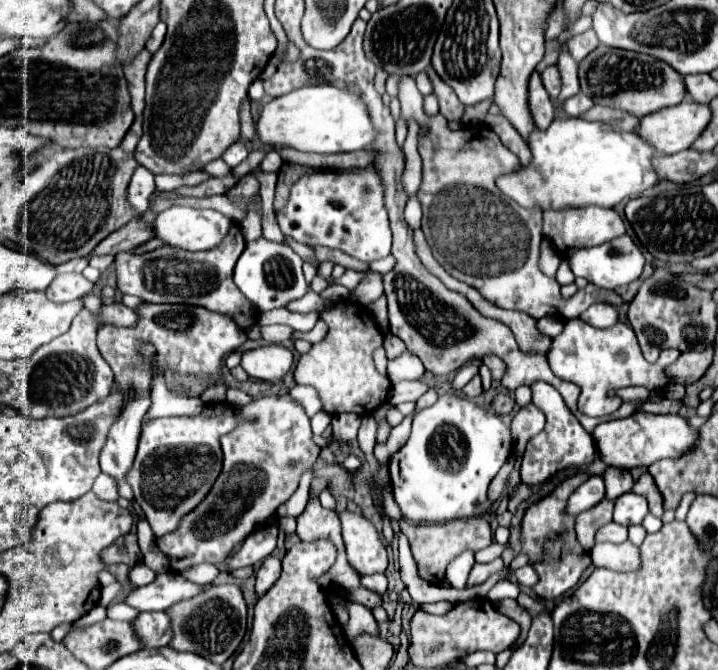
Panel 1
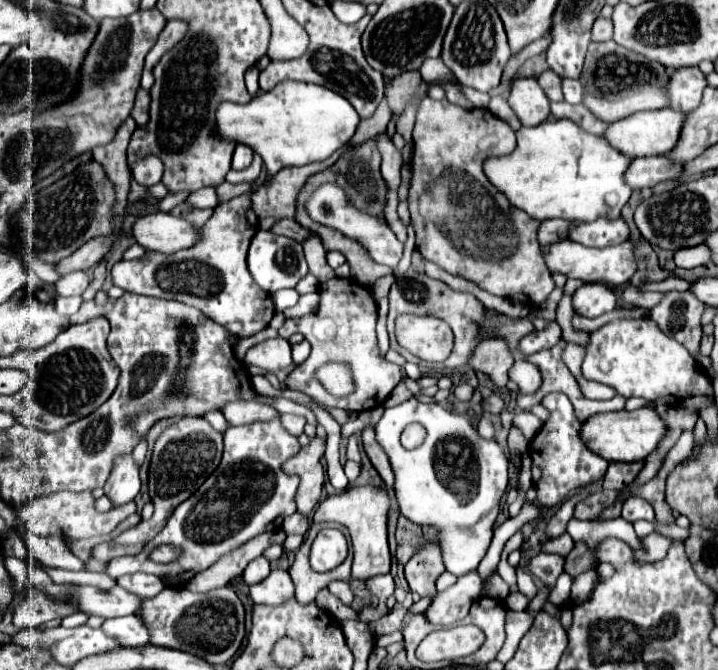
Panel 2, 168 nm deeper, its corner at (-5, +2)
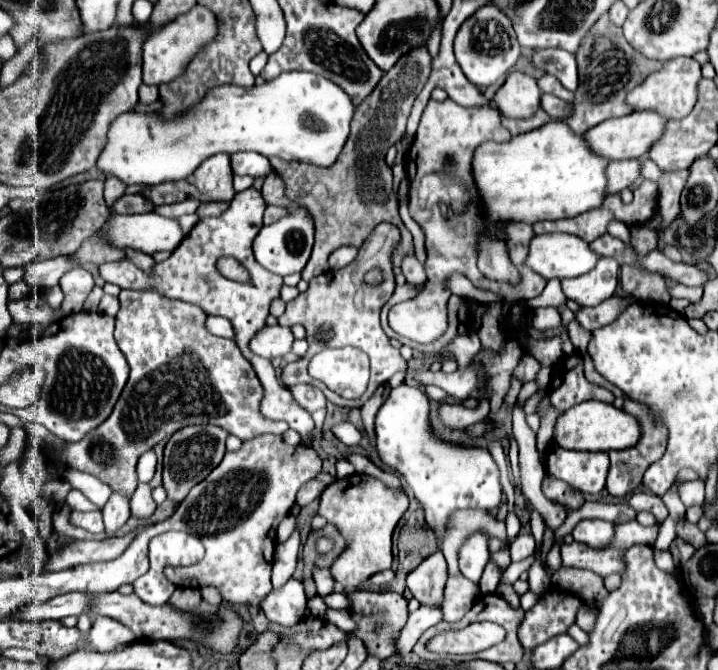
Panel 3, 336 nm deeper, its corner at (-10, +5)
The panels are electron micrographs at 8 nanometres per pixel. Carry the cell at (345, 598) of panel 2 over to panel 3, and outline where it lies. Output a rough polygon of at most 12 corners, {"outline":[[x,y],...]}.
{"outline":[[370,475],[336,479],[318,513],[346,549],[330,567],[346,589],[392,567],[406,493]]}

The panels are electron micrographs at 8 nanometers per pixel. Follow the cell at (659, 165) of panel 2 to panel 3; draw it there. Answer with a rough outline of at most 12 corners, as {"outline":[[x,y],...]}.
{"outline":[[636,159],[610,161],[608,195],[630,187],[640,175]]}

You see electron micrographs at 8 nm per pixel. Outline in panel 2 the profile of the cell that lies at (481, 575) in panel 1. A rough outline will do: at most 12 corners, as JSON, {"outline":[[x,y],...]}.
{"outline":[[477,570],[435,594],[425,616],[439,626],[463,620],[481,596]]}

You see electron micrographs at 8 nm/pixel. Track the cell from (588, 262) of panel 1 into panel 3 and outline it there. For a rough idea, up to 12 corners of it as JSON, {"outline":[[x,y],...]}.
{"outline":[[568,233],[532,237],[524,265],[550,281],[598,259]]}

